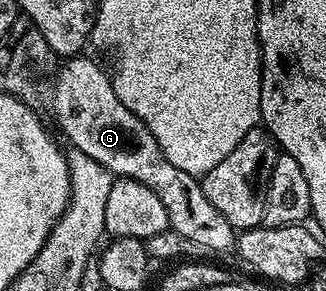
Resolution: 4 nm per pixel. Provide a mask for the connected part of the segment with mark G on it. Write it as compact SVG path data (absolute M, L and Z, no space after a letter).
M87 57L66 59L54 71L55 87L51 90L51 110L55 113L55 122L59 125L60 132L71 141L70 145L74 149L85 152L85 156L92 160L97 160L97 164L101 164L101 168L105 168L115 178L132 178L137 180L137 184L145 184L145 188L153 188L161 204L165 204L165 212L169 212L170 229L185 236L185 240L193 240L193 244L197 244L204 251L227 250L230 246L232 249L237 242L237 231L229 224L229 220L225 220L225 216L221 216L221 212L217 212L217 208L213 208L213 204L209 204L202 181L194 174L181 172L181 168L176 168L169 164L169 160L165 160L149 128L145 128L142 120L133 116L133 112L129 112L129 108L125 108L125 104L117 100L110 73L106 69L103 71L93 59Z

